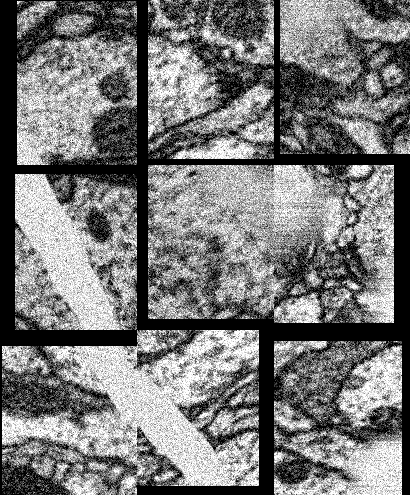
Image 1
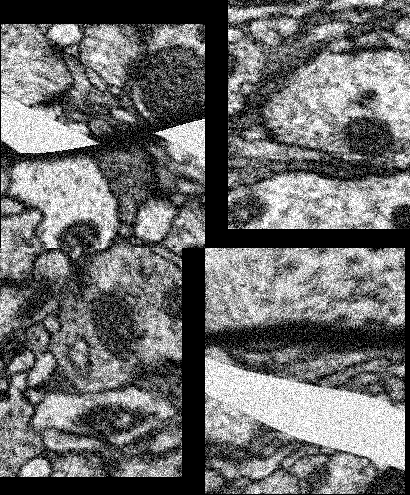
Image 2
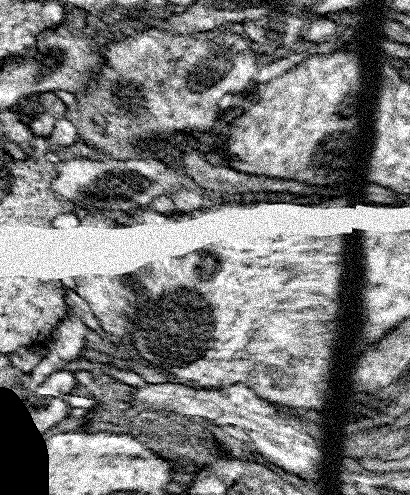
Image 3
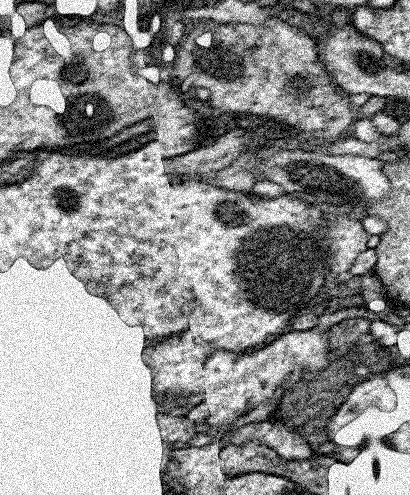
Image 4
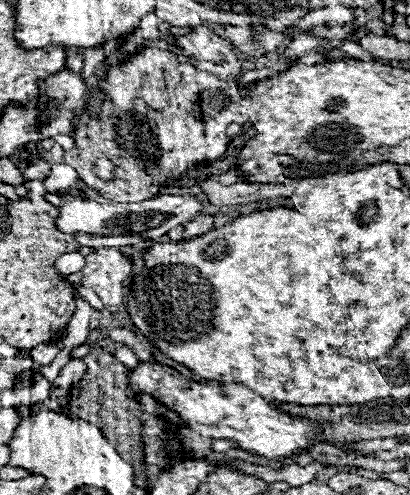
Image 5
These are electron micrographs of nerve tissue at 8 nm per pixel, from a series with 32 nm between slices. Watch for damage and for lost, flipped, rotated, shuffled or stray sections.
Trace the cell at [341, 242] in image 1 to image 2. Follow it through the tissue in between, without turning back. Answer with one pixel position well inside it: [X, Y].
[100, 83]

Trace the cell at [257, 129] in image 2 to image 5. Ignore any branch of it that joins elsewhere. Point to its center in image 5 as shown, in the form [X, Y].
[234, 176]

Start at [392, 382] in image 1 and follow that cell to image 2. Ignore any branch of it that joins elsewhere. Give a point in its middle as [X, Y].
[80, 218]

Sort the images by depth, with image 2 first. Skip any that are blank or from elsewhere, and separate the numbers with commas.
2, 5, 3, 4, 1

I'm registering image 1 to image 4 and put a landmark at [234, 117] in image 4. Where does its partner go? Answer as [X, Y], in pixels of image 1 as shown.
[255, 72]

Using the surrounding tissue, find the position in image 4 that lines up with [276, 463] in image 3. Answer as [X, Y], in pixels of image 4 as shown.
[224, 424]

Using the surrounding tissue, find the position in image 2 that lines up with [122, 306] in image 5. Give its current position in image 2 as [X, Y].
[124, 90]

